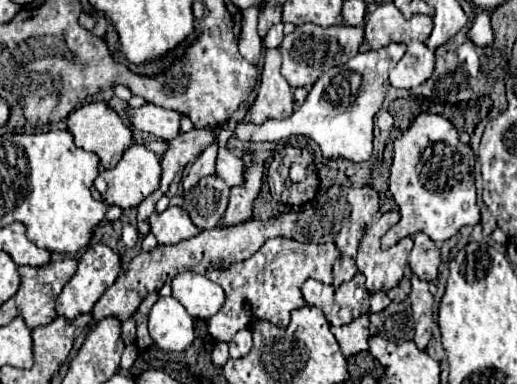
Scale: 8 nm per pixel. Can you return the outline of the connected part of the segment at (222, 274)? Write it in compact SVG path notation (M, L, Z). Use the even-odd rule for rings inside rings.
M271 238L251 258L243 262L233 262L225 268L207 268L205 274L213 282L221 284L227 296L223 308L207 320L209 334L219 342L229 342L237 330L251 326L251 316L269 320L275 326L287 326L291 310L305 306L301 284L307 278L331 284L331 266L337 258L339 248L335 244L311 244L287 238ZM245 304L251 304L251 312L245 310Z

